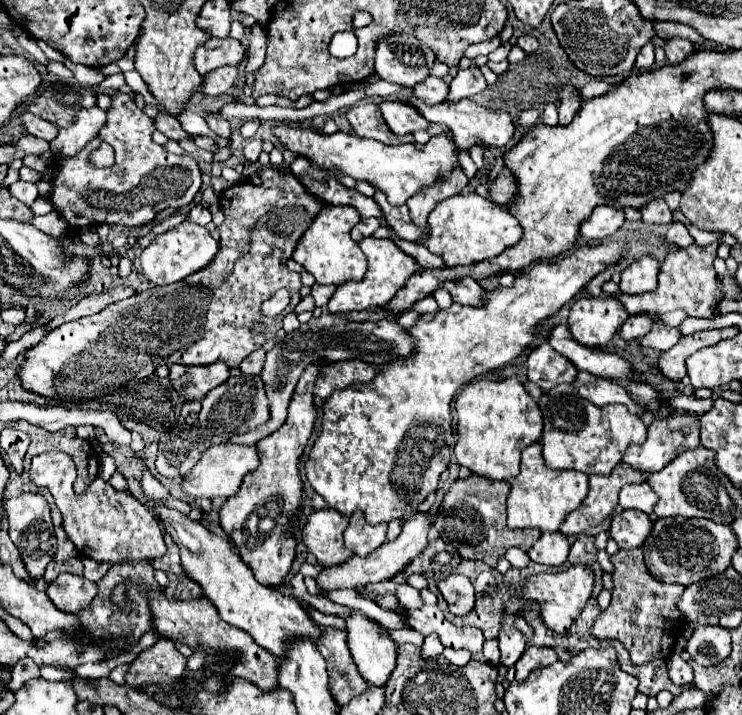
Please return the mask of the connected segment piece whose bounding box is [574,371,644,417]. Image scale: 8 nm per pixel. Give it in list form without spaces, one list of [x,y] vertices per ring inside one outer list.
[[[580,371],[576,381],[574,381],[574,387],[578,389],[578,393],[592,401],[594,405],[598,407],[604,407],[604,405],[610,405],[610,403],[622,403],[628,407],[630,413],[642,417],[644,409],[640,409],[640,405],[636,405],[632,401],[632,397],[628,397],[626,389],[612,383],[612,381],[606,381],[606,379],[598,379],[598,377],[592,377],[592,373],[584,373]]]

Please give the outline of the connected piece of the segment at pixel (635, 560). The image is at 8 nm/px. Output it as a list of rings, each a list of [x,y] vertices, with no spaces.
[[[642,549],[618,551],[610,557],[616,571],[612,601],[608,609],[604,609],[592,625],[592,637],[596,639],[616,639],[624,643],[624,647],[632,655],[632,663],[640,665],[650,659],[668,659],[672,645],[676,643],[676,635],[682,629],[680,613],[676,613],[676,599],[684,591],[682,585],[664,585],[654,577],[648,577],[648,569],[644,569]]]

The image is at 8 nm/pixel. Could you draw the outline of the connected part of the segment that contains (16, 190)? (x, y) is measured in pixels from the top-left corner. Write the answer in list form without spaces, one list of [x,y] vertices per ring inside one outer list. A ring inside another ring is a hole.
[[[18,181],[18,183],[12,183],[10,187],[10,193],[20,199],[24,205],[32,205],[38,197],[38,189],[34,183],[26,183],[26,181]]]

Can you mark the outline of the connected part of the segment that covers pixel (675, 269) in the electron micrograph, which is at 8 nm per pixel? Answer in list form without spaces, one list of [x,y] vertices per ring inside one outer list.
[[[714,241],[706,247],[700,245],[688,245],[674,253],[668,253],[660,273],[658,273],[658,287],[652,293],[640,293],[640,295],[614,295],[630,315],[660,315],[674,309],[684,309],[690,317],[718,317],[718,305],[722,301],[722,291],[716,283],[716,271],[714,271],[714,259],[716,249],[722,241]]]

